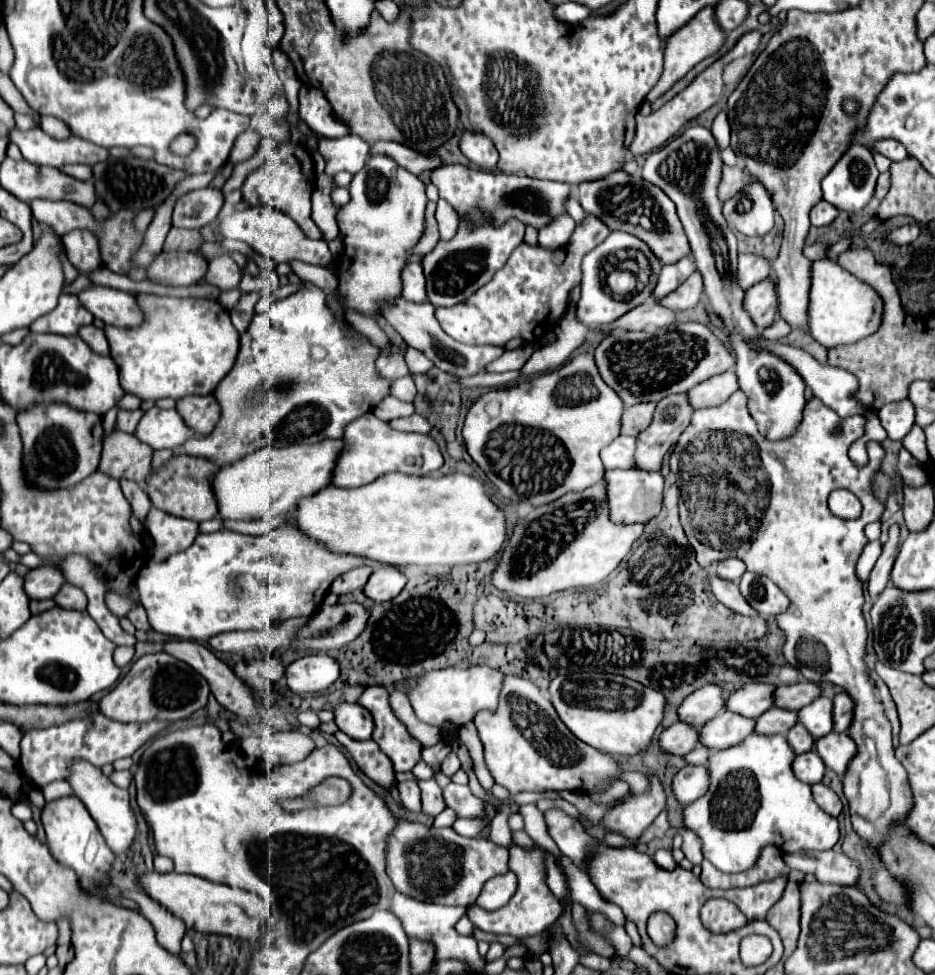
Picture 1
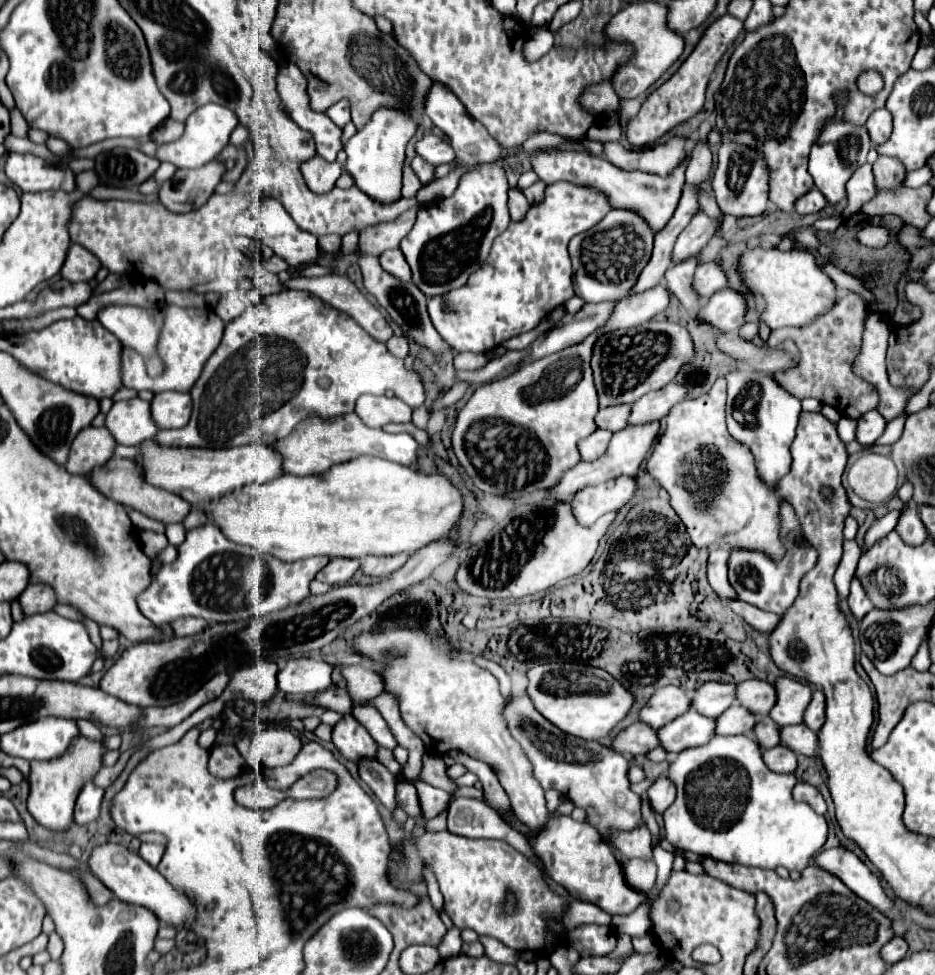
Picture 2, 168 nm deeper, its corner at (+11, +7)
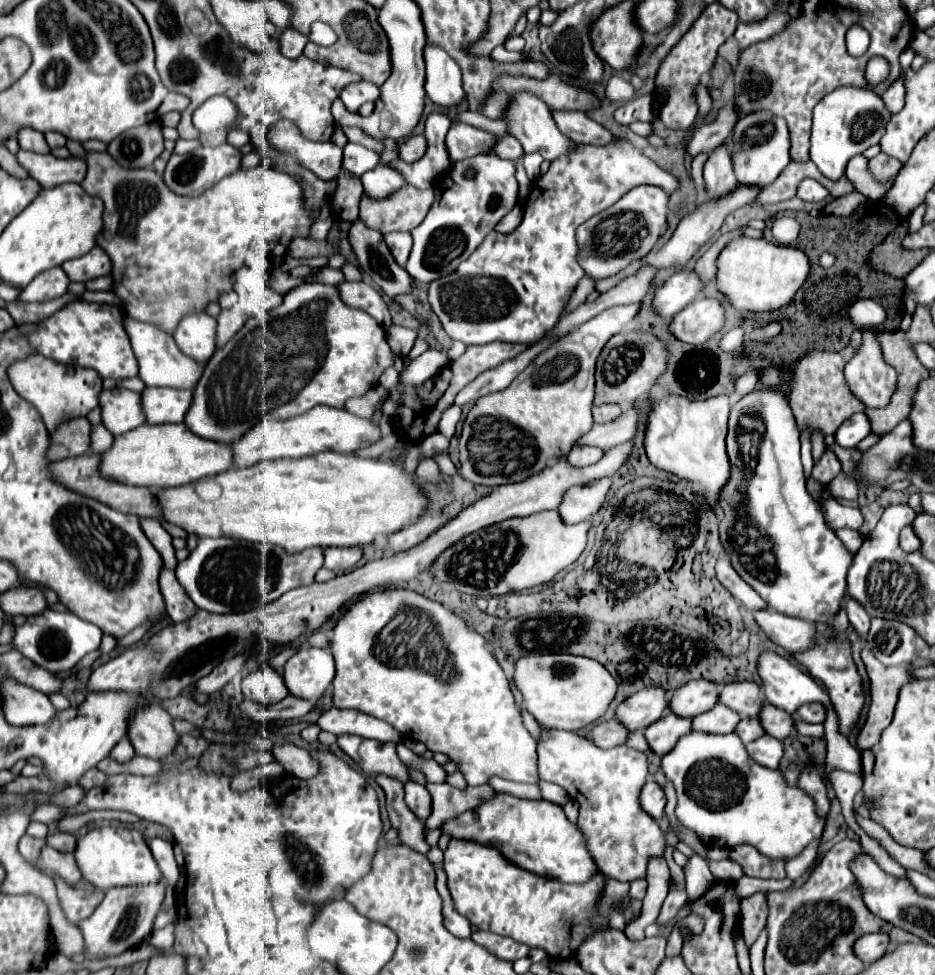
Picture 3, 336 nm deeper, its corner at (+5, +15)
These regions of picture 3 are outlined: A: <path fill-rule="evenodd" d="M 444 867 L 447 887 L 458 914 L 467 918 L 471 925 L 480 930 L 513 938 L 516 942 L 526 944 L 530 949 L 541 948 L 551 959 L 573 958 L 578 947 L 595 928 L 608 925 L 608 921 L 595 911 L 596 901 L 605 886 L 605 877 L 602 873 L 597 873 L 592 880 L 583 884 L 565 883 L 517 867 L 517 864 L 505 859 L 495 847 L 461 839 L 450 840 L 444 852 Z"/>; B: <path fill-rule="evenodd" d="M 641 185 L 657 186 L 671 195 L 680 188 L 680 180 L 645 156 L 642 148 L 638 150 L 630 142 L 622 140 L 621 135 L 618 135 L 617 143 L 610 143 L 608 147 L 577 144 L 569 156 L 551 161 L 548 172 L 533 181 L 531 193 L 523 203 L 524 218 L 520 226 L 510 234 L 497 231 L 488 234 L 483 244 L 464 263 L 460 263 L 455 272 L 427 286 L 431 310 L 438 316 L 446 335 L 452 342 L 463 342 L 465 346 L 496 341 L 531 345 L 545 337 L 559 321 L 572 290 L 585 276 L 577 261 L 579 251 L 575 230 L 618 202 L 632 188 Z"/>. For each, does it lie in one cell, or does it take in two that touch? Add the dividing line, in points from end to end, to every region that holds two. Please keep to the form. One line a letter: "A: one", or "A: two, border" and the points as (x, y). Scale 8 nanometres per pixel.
A: one
B: one

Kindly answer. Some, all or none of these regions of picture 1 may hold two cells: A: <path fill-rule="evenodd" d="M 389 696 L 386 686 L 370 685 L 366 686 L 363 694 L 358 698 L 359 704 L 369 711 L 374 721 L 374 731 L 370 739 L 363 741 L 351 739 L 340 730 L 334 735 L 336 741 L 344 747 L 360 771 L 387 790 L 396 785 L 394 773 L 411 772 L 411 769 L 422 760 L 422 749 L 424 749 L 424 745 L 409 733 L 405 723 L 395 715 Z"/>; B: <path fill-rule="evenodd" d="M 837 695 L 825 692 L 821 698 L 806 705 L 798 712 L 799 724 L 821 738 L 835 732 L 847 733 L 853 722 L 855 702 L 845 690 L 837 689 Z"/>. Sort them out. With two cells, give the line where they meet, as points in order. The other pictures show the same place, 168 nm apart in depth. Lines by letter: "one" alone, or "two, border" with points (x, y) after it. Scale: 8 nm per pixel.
A: two, border (370, 739), (380, 748), (396, 771)
B: two, border (831, 695), (832, 712), (834, 729)

